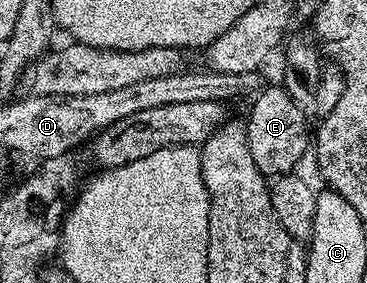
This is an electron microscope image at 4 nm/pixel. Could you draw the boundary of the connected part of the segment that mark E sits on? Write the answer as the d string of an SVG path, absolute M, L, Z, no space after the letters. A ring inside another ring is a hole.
M268 86L250 101L251 113L245 116L247 154L264 177L285 176L296 171L299 159L309 152L308 117L282 86Z

